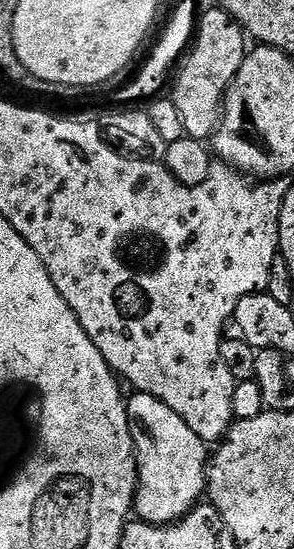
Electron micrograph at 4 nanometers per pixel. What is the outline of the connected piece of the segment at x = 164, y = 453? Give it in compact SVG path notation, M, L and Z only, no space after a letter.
M135 391L128 400L130 409L130 419L134 429L134 448L138 452L138 491L134 498L134 508L136 509L137 519L146 521L147 524L173 524L176 520L181 520L186 513L193 510L194 505L203 499L204 493L208 488L208 444L207 441L200 438L200 434L196 434L196 430L192 430L192 426L188 426L188 422L184 422L184 418L180 418L180 414L176 414L176 410L169 408L164 402L160 402L160 398L150 396L146 392Z

